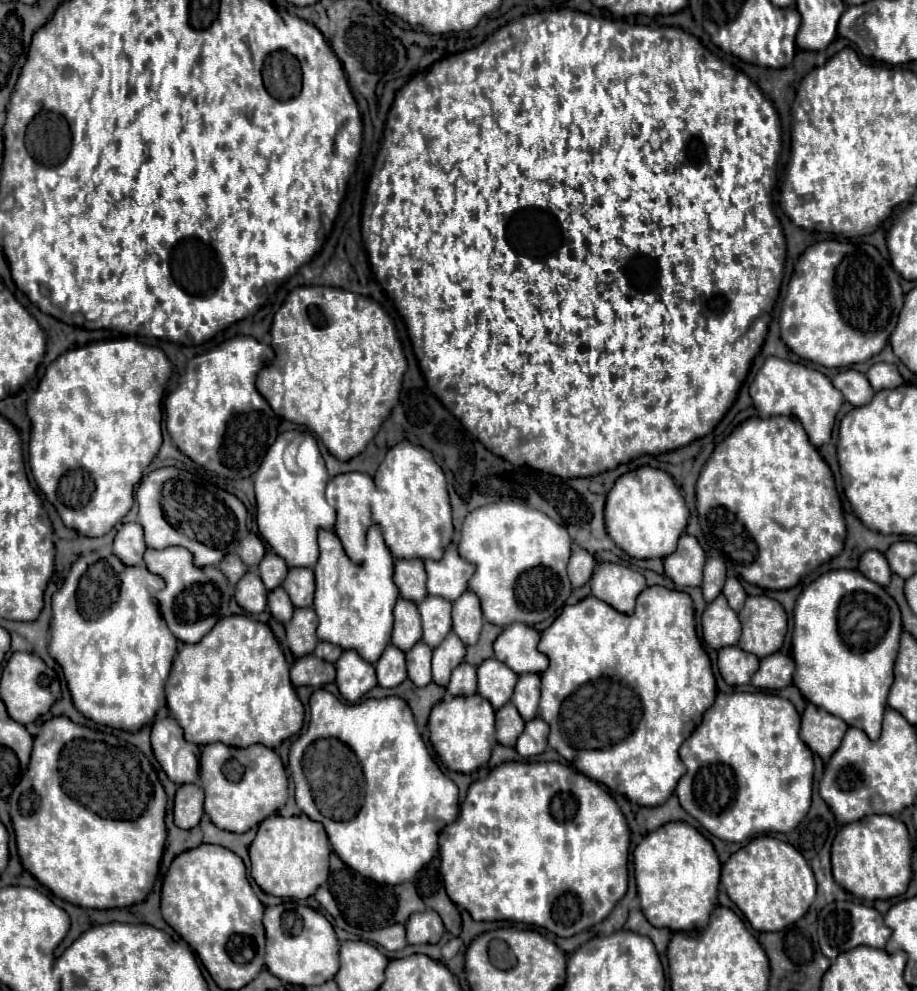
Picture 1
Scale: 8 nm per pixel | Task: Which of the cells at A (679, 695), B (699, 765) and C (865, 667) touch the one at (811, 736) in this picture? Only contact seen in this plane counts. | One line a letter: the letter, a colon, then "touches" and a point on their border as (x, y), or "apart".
A: apart
B: touches (801, 738)
C: touches (828, 711)

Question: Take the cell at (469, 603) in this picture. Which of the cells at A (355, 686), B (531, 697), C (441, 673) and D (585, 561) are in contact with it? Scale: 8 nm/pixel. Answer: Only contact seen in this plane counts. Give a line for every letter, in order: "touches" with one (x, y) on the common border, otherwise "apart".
A: apart
B: apart
C: touches (459, 638)
D: apart

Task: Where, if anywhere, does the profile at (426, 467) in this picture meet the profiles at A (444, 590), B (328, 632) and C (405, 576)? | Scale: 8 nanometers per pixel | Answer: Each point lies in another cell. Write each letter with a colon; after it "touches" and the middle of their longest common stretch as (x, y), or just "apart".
A: touches (442, 552)
B: touches (384, 541)
C: touches (410, 558)

